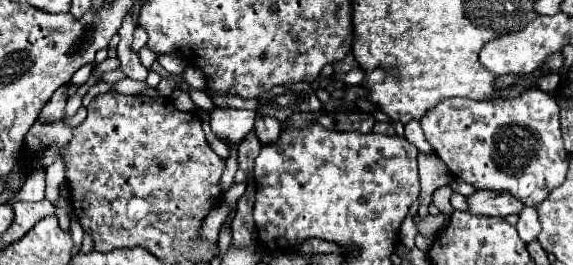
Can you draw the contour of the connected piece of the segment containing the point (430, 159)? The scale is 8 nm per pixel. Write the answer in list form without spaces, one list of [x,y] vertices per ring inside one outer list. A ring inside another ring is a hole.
[[[418,153],[417,163],[421,186],[418,214],[423,218],[429,214],[428,205],[432,202],[432,198],[429,197],[432,197],[434,189],[442,185],[442,177],[452,177],[452,175],[448,173],[448,167],[434,153]]]

